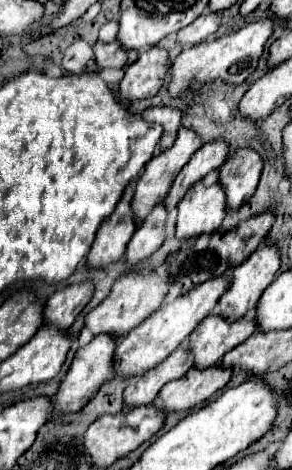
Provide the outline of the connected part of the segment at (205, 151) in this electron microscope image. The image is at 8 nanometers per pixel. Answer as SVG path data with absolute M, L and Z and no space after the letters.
M215 139L215 141L209 141L205 143L191 159L189 163L181 169L181 173L177 175L169 195L165 197L165 207L167 211L175 209L177 203L183 199L183 195L187 193L187 189L199 181L201 177L205 177L209 171L213 169L219 169L225 159L229 157L229 143L225 139Z

